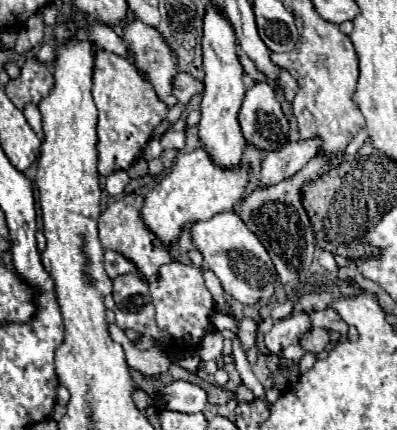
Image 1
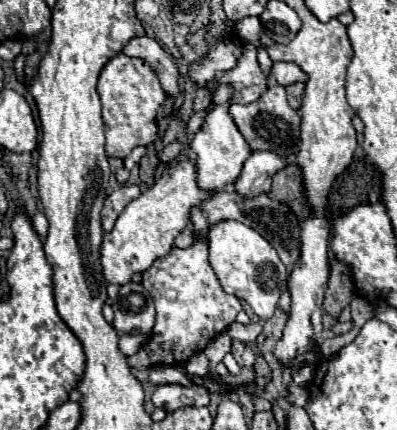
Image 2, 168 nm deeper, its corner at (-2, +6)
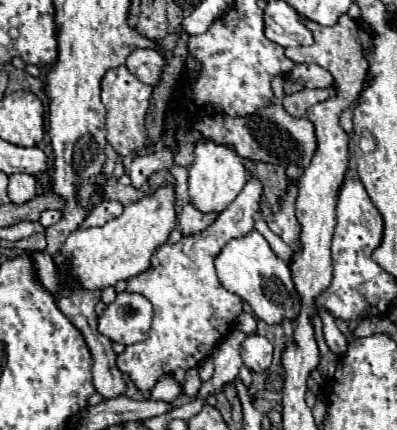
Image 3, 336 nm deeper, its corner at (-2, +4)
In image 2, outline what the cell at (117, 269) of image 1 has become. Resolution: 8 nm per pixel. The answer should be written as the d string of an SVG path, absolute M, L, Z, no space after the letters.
M192 161L172 163L172 167L168 167L150 189L146 189L122 211L114 223L114 229L102 235L100 263L104 279L108 283L124 285L132 281L132 275L150 269L158 257L172 249L174 237L186 227L186 221L190 219L190 207L200 205L210 195L212 193L202 191L196 185L196 167Z

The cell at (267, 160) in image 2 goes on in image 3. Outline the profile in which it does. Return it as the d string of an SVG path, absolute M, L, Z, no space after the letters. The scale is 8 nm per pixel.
M250 175L240 195L210 227L194 235L184 235L176 245L162 245L152 255L150 269L128 281L128 291L144 295L154 307L154 321L148 339L126 347L126 351L118 355L118 369L128 373L140 391L150 391L160 375L172 375L184 383L184 373L210 357L216 343L232 329L242 313L242 299L218 283L214 257L230 239L242 237L254 229L254 215L260 211L260 197L262 183Z

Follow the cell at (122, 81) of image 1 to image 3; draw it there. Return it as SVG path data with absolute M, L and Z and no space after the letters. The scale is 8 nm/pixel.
M126 65L110 69L102 79L102 103L106 107L106 131L108 143L118 155L132 155L146 149L146 113L154 87L142 83L128 71Z

